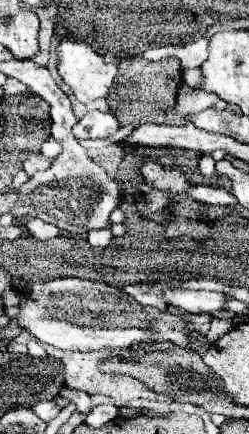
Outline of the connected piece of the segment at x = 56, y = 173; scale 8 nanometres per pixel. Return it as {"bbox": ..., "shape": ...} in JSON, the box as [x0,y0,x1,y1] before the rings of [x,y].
{"bbox":[19,140,123,234],"shape":[[[67,140],[61,144],[63,152],[55,158],[51,168],[37,172],[19,188],[25,196],[25,216],[37,216],[69,234],[83,234],[107,226],[109,214],[121,204],[123,182],[109,176],[101,164],[93,162],[77,140]]]}

